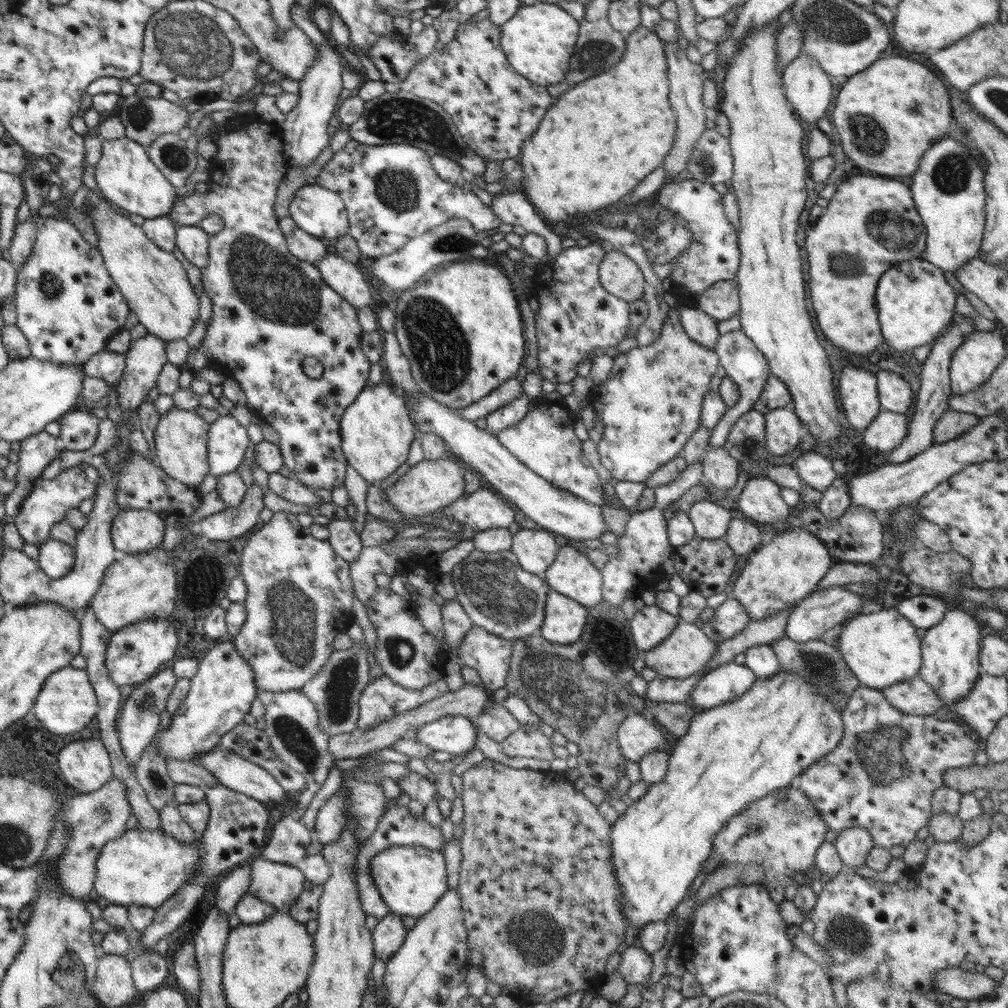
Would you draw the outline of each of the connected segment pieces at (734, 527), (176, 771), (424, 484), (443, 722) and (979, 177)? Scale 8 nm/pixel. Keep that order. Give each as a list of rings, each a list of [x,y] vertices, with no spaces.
[[[731,518],[723,539],[730,545],[736,557],[751,554],[761,546],[759,529],[753,523],[740,518]]]
[[[168,759],[167,771],[175,784],[197,786],[203,791],[220,783],[209,770],[194,760]]]
[[[452,455],[440,460],[422,460],[412,466],[404,476],[393,486],[384,490],[388,503],[400,512],[400,515],[409,517],[422,517],[433,514],[451,506],[464,494],[464,476],[460,470],[459,460]]]
[[[445,716],[418,727],[416,738],[434,751],[462,754],[475,747],[476,726],[465,716]]]
[[[946,135],[922,156],[918,170],[910,177],[916,210],[926,229],[926,248],[921,258],[953,272],[979,256],[985,228],[984,170],[972,149]]]

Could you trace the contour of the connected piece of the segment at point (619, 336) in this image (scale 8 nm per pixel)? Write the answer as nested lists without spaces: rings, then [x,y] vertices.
[[[593,241],[585,248],[579,246],[564,248],[553,263],[542,264],[542,267],[536,269],[536,277],[530,287],[531,295],[536,296],[540,304],[535,312],[537,359],[539,372],[545,380],[556,384],[572,382],[572,379],[577,375],[576,368],[581,360],[592,359],[588,356],[589,352],[596,350],[596,348],[617,346],[621,340],[624,340],[627,330],[630,329],[629,303],[610,294],[600,282],[599,266],[605,254],[606,251],[602,246]]]

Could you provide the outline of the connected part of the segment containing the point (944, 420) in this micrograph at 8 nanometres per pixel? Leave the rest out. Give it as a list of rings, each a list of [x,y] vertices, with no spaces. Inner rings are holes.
[[[945,410],[936,421],[933,430],[933,442],[944,443],[958,438],[963,432],[970,430],[979,422],[979,416],[958,412],[956,410]]]

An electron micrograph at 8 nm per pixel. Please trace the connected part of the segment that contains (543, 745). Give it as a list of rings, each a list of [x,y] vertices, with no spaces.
[[[520,725],[520,728],[510,734],[500,743],[502,752],[520,760],[523,758],[538,758],[551,761],[555,758],[551,738],[532,725]]]

